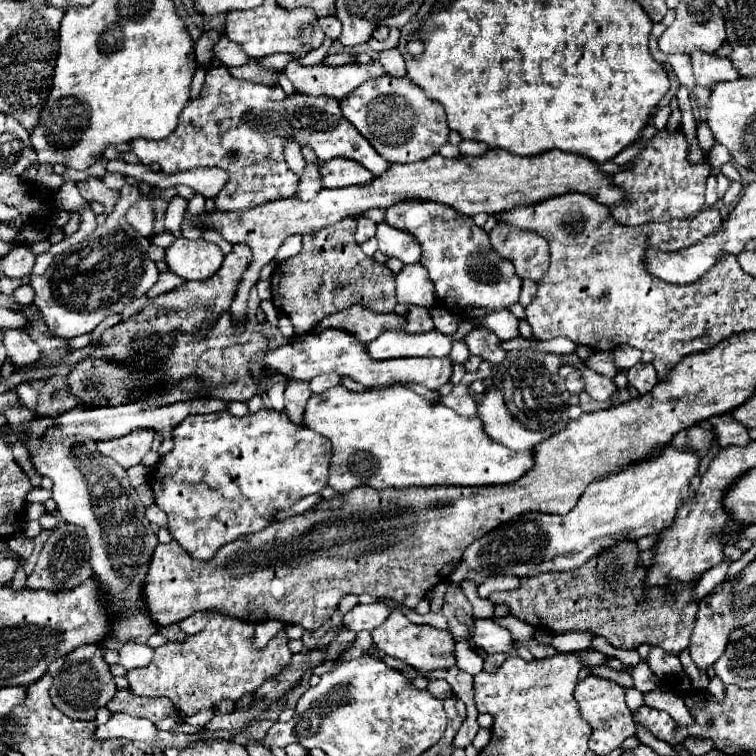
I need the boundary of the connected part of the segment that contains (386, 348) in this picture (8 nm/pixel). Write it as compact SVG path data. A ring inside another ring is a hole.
M468 320L460 323L453 335L444 335L437 330L427 334L407 334L403 330L391 330L379 334L373 342L367 344L367 352L373 360L391 360L391 358L411 357L447 357L451 342L464 341L466 335L476 326ZM403 334L403 336L401 336Z

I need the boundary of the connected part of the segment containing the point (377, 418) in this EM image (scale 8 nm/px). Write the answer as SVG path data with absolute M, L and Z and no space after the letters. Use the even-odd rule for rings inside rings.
M335 386L323 394L313 394L305 408L305 426L323 434L333 444L333 458L329 470L329 486L345 494L357 486L371 488L407 488L407 486L493 486L513 484L533 466L533 448L511 450L491 438L487 438L479 418L465 418L455 410L435 404L411 388L393 386L385 390L351 392L343 386Z

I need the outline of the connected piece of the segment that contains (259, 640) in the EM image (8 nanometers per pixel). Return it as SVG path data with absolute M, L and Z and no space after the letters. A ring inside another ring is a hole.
M275 620L255 624L255 646L259 646L259 648L267 646L267 642L269 642L279 630L281 630L281 624L275 622Z

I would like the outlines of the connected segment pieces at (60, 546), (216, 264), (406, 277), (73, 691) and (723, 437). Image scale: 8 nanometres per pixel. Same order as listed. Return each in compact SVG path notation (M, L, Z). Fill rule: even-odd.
M61 522L49 540L45 542L37 566L33 574L27 578L27 588L31 590L49 590L49 592L63 592L79 586L81 582L91 578L91 566L89 566L89 542L81 526Z
M177 238L165 250L167 268L181 276L183 280L207 280L211 278L223 264L223 252L219 246L201 240L185 240Z
M407 264L397 274L395 282L397 282L397 300L401 304L417 304L429 308L437 300L427 268L423 268L421 264Z
M83 644L67 654L67 660L61 672L53 678L51 700L53 704L75 720L95 720L95 714L117 694L117 686L111 674L111 666L103 660L103 654L97 644Z
M731 414L713 416L713 418L709 418L709 422L713 426L713 432L717 434L717 442L721 444L721 448L747 446L751 440L747 434L747 428L741 422L737 422Z

